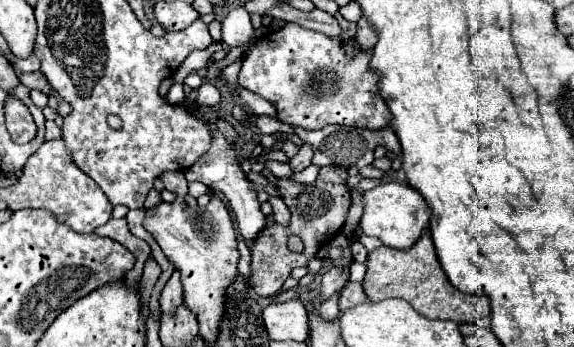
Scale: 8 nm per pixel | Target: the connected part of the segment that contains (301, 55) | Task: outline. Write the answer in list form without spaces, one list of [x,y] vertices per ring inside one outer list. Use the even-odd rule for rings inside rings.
[[[286,23],[268,39],[260,39],[250,45],[248,55],[242,59],[238,85],[270,101],[276,107],[278,119],[294,127],[314,131],[334,123],[334,125],[346,125],[346,127],[382,129],[392,121],[392,115],[378,91],[380,75],[376,75],[370,69],[370,59],[372,59],[372,49],[360,51],[354,57],[348,57],[342,41],[332,41],[328,35],[304,29],[296,23]]]

